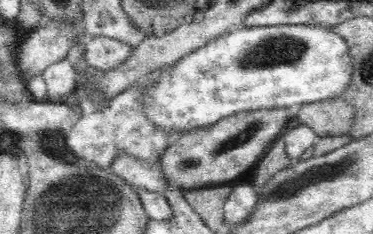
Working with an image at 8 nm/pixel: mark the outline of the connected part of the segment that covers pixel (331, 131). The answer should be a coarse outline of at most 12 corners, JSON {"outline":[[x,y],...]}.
{"outline":[[342,96],[296,115],[320,137],[351,137],[355,108]]}

